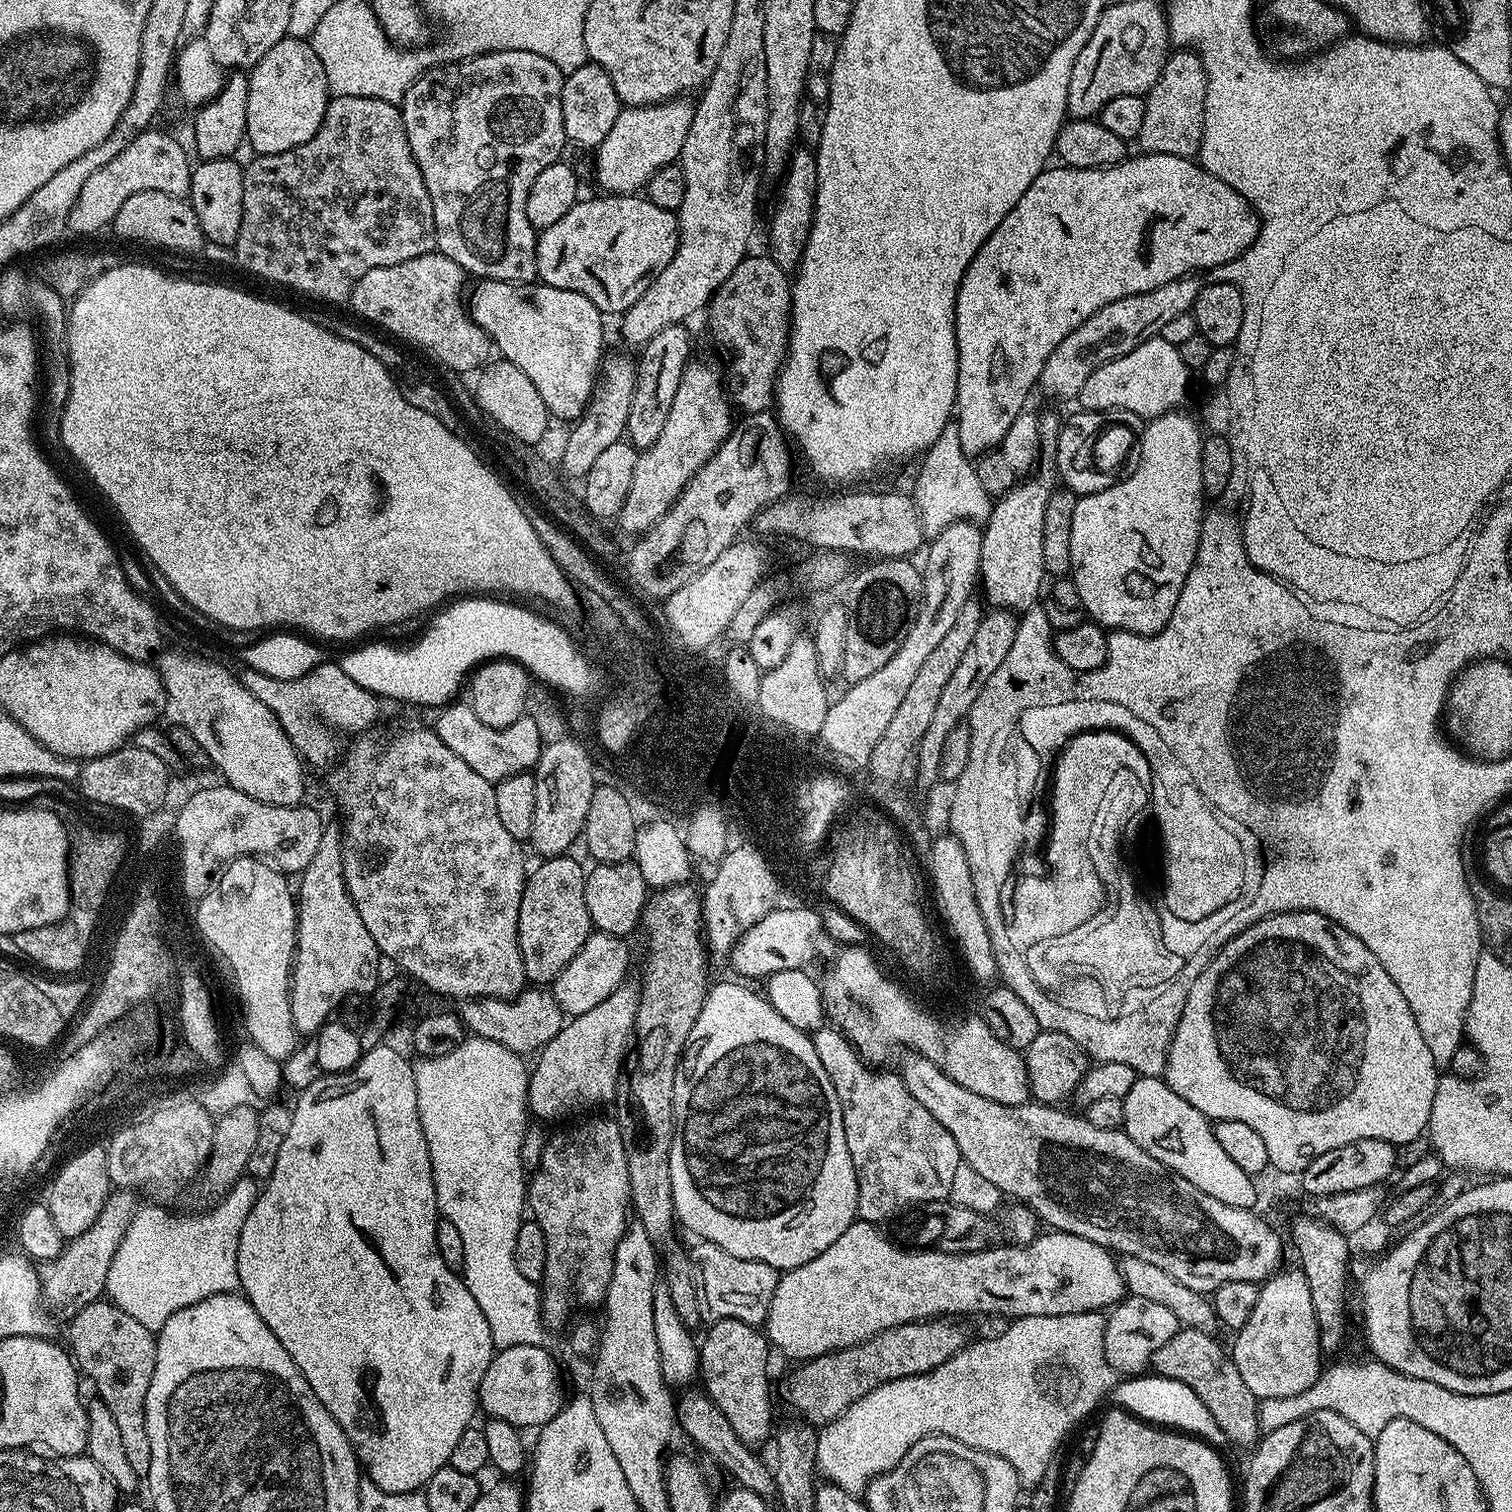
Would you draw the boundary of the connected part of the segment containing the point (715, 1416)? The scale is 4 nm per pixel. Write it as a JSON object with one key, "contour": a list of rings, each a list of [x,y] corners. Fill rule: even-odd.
{"contour":[[[688,1392],[677,1401],[677,1423],[687,1436],[708,1456],[710,1456],[725,1472],[732,1476],[739,1487],[748,1488],[760,1497],[770,1500],[776,1495],[776,1480],[772,1468],[765,1465],[751,1445],[738,1438],[731,1429],[726,1416],[718,1410],[709,1397],[702,1393]]]}

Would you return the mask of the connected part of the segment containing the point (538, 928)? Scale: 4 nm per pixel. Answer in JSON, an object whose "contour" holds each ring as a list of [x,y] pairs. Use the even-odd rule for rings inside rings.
{"contour":[[[572,854],[563,856],[550,856],[539,861],[536,869],[527,873],[524,881],[522,902],[518,906],[518,946],[522,954],[525,981],[536,986],[548,986],[562,974],[564,967],[582,950],[586,938],[592,935],[594,929],[590,910],[586,910],[586,890],[584,877],[586,868],[583,868]]]}

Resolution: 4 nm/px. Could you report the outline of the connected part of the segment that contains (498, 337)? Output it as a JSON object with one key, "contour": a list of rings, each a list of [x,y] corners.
{"contour":[[[481,279],[480,284],[472,292],[472,304],[470,300],[470,315],[472,321],[482,329],[482,331],[491,339],[495,351],[499,353],[503,359],[510,361],[514,366],[518,366],[522,370],[522,374],[526,374],[526,378],[530,378],[530,382],[534,382],[534,390],[538,390],[538,394],[542,394],[542,402],[546,402],[549,413],[553,417],[556,416],[560,420],[568,420],[567,422],[575,422],[579,420],[580,415],[584,412],[584,408],[588,404],[588,400],[592,396],[592,385],[596,382],[598,369],[602,363],[602,351],[600,352],[600,343],[604,340],[604,324],[602,314],[594,306],[594,302],[590,302],[590,298],[586,298],[582,294],[574,294],[574,290],[558,290],[554,286],[543,282],[521,282],[518,284],[509,284],[506,280],[485,280]]]}

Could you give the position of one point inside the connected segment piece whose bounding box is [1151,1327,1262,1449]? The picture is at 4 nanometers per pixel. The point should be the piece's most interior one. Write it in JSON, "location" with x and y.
{"location":[1193,1357]}

